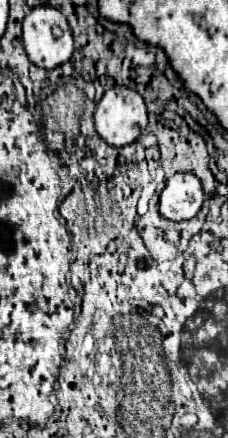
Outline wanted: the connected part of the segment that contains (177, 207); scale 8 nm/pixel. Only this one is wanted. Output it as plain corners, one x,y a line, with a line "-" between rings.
183,172
173,174
161,196
159,196
159,214
165,220
189,220
193,218
203,204
203,188
195,174

